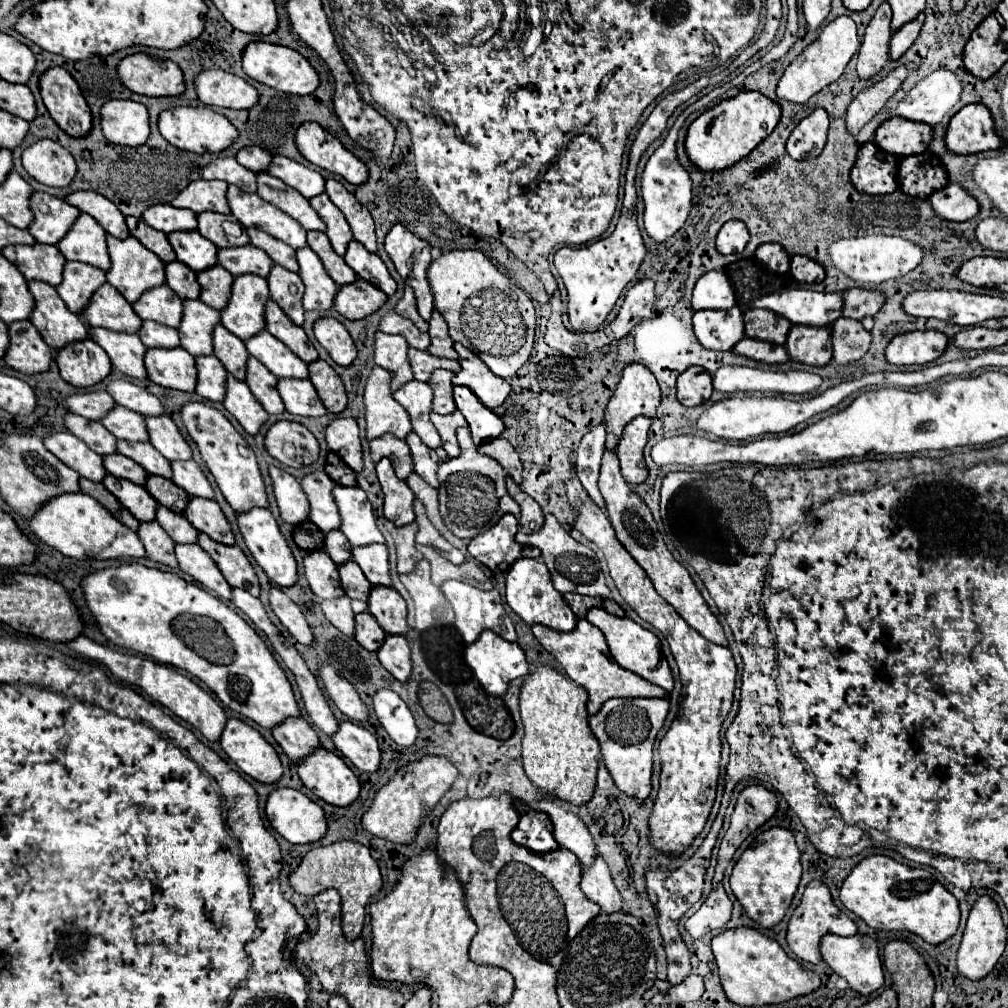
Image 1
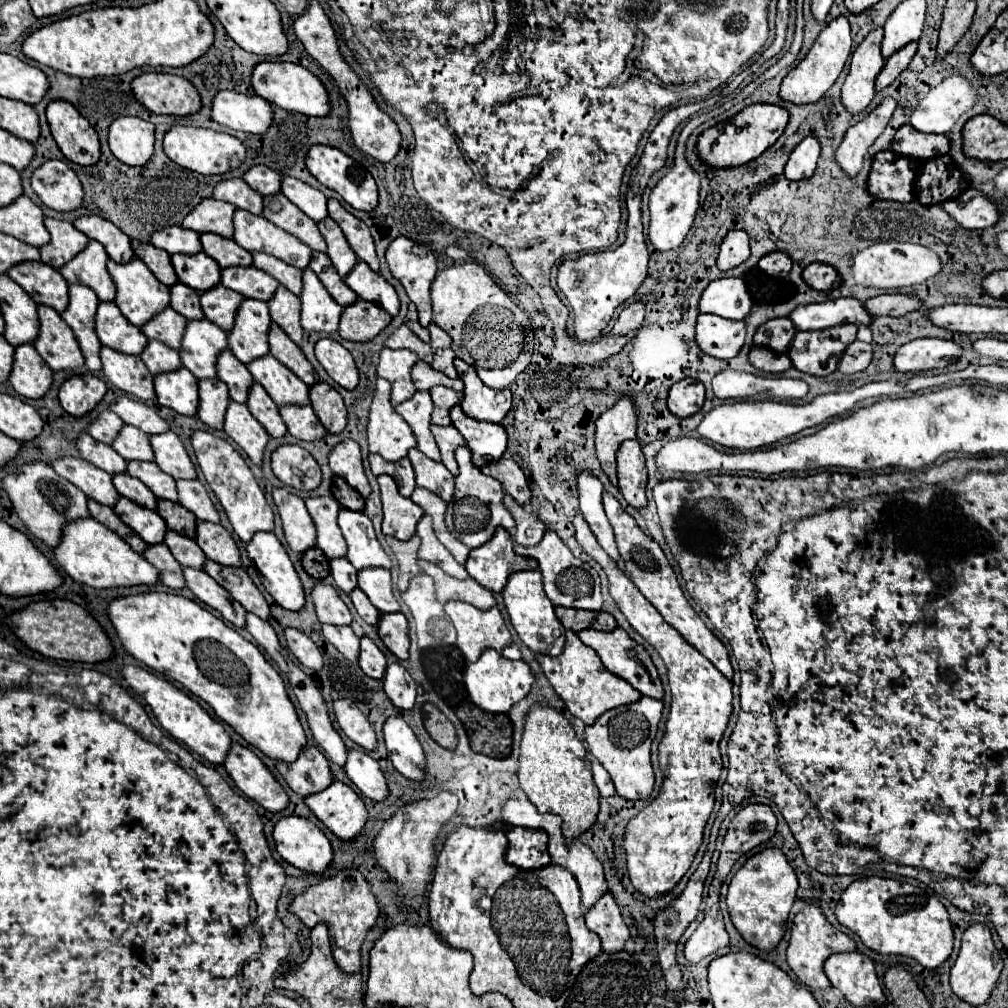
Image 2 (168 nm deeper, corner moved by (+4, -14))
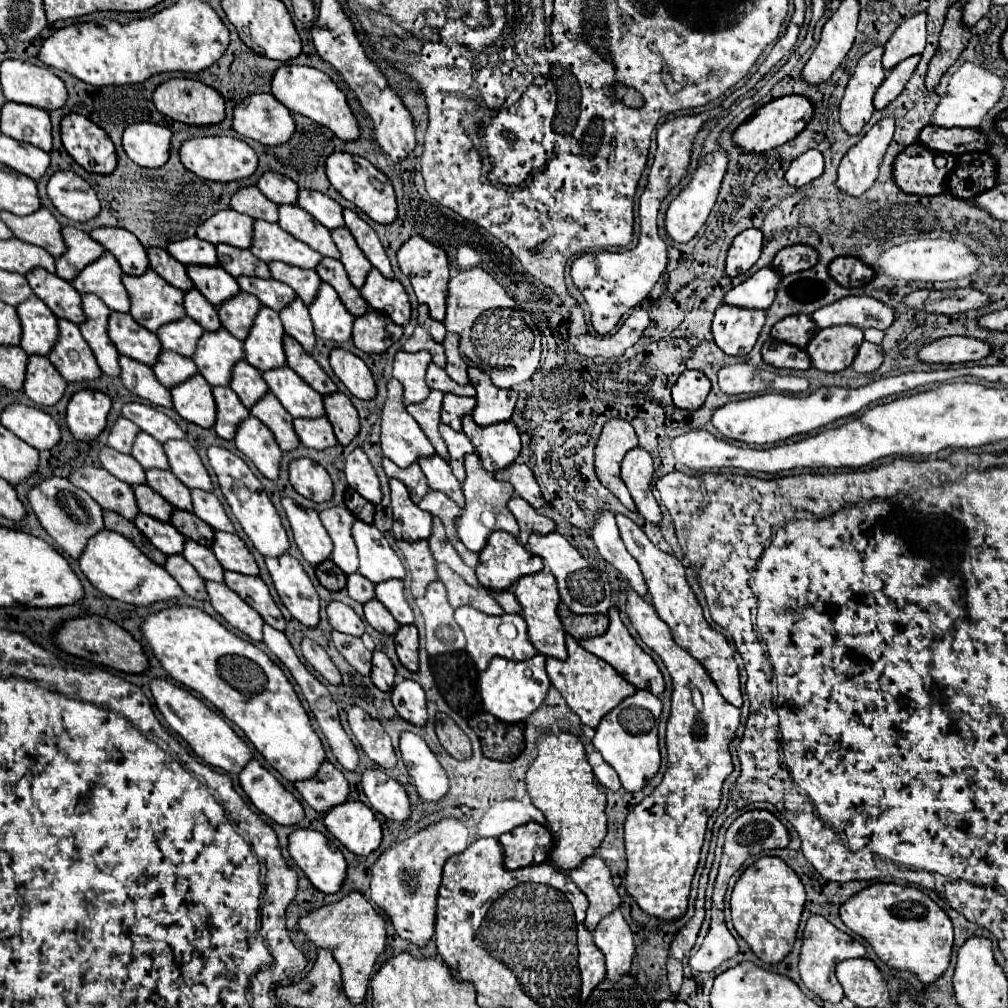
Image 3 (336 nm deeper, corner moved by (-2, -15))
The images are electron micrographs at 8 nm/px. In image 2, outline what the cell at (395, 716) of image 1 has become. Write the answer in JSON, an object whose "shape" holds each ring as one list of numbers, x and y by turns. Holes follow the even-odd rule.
{"shape":[[399,716,389,718,383,732,395,770,399,770,409,780,421,782,425,776,425,754,407,722]]}

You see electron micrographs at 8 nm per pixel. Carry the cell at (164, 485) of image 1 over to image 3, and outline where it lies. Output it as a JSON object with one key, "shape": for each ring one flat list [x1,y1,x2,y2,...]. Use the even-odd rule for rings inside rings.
{"shape":[[175,509,173,515,171,515,171,525,187,539,193,539,205,547,211,547,213,543,213,529,197,519,197,515,189,513,189,511,181,511,181,509]]}

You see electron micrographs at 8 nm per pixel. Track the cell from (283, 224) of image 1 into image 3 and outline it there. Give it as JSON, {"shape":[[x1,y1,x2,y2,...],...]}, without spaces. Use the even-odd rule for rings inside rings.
{"shape":[[255,221,253,223,253,243,249,249,261,261,283,261,303,269,313,269,323,257,321,253,307,247,307,243,295,239,279,227,279,223]]}

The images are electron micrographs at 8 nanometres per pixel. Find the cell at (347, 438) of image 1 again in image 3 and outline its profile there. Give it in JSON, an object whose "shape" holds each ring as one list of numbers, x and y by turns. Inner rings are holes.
{"shape":[[361,447,353,449,345,459,345,477,347,483,367,501,377,505,381,501,381,489,379,479]]}

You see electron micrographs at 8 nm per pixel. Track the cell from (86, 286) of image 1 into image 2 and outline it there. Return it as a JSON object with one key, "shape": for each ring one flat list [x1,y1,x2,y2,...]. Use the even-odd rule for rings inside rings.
{"shape":[[71,284,69,286,69,306,61,314,61,318,71,326,75,332,75,338,81,346,81,352,85,356,85,366,97,374,101,370,101,342,95,334,95,312,99,306,97,294,83,284]]}

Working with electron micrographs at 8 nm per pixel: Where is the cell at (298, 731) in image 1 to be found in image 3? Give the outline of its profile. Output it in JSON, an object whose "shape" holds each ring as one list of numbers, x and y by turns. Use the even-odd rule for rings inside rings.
{"shape":[[323,761,313,779,303,779,295,783,301,797,319,813,343,803,349,795,349,783,343,773,329,761]]}

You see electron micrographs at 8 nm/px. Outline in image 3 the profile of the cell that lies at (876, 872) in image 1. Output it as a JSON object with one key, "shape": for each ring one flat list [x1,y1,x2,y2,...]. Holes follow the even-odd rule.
{"shape":[[875,883,853,895,839,909,841,921,859,937,863,937,877,953,877,957,893,969,913,971,923,983,933,983,949,967,953,951,953,925,947,913,923,891,897,883]]}

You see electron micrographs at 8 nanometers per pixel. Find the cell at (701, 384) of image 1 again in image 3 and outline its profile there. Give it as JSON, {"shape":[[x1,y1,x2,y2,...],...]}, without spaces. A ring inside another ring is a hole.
{"shape":[[685,371,673,387,673,403,685,411,697,411,711,389,711,381,701,371]]}

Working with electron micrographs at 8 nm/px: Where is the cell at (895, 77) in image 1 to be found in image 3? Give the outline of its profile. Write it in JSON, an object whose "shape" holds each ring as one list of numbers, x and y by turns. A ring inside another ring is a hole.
{"shape":[[883,117,873,125,857,145,853,145,839,165,837,187,847,195,859,197,865,193,879,173,879,163,893,139,895,119]]}

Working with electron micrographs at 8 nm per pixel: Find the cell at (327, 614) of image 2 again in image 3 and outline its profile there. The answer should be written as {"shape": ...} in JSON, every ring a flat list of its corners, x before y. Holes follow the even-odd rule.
{"shape":[[331,601,327,605,327,615,329,615,329,623,335,631,349,633,349,635,355,635,355,637,361,637,363,631,365,631,361,617,349,605,345,605,341,601]]}

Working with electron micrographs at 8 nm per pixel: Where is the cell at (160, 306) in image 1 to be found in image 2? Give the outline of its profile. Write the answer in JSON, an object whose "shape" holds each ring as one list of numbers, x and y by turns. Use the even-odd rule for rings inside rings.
{"shape":[[165,308,161,314,153,316,141,330,149,340,159,340,169,348,179,350,185,326,187,326,187,318,183,318,171,308]]}

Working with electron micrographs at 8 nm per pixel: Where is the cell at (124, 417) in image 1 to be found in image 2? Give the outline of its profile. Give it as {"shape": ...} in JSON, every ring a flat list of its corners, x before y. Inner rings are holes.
{"shape":[[125,424,119,432,119,436,115,438,115,442,111,444,127,462,131,460,147,460,153,462,153,448,149,444,149,436,141,430,137,430,135,426]]}

